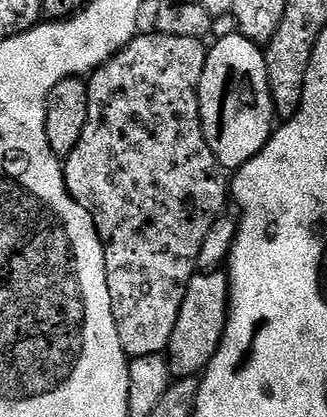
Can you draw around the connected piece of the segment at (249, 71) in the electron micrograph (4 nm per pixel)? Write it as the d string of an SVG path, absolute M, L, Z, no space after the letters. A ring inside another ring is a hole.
M235 34L235 36L222 36L213 45L209 45L206 54L206 65L204 66L204 74L202 75L202 81L198 87L198 101L202 107L202 126L206 129L206 140L212 146L212 150L218 156L219 162L221 162L223 169L226 170L237 170L242 165L247 164L253 156L260 154L260 150L263 146L270 141L270 137L276 127L276 109L274 107L274 94L270 89L270 68L266 64L267 53L262 52L257 43L251 40L250 37L241 34Z

